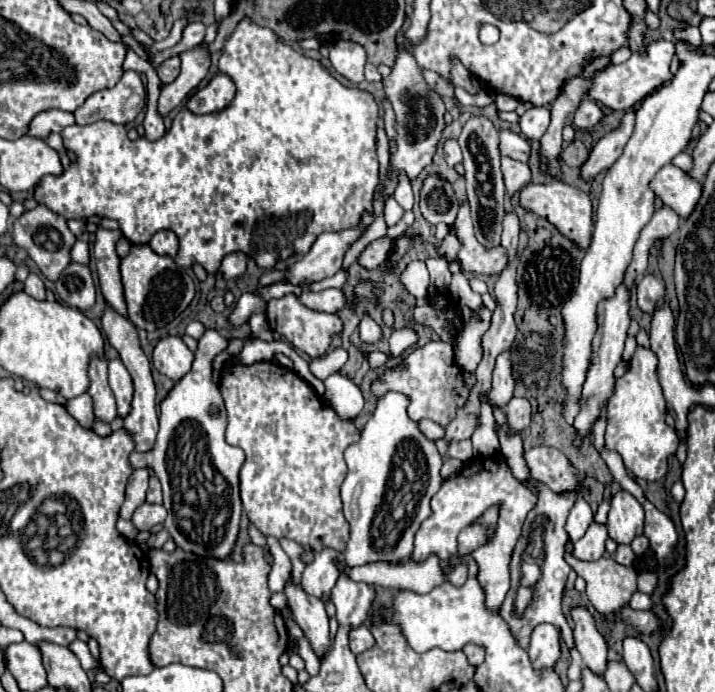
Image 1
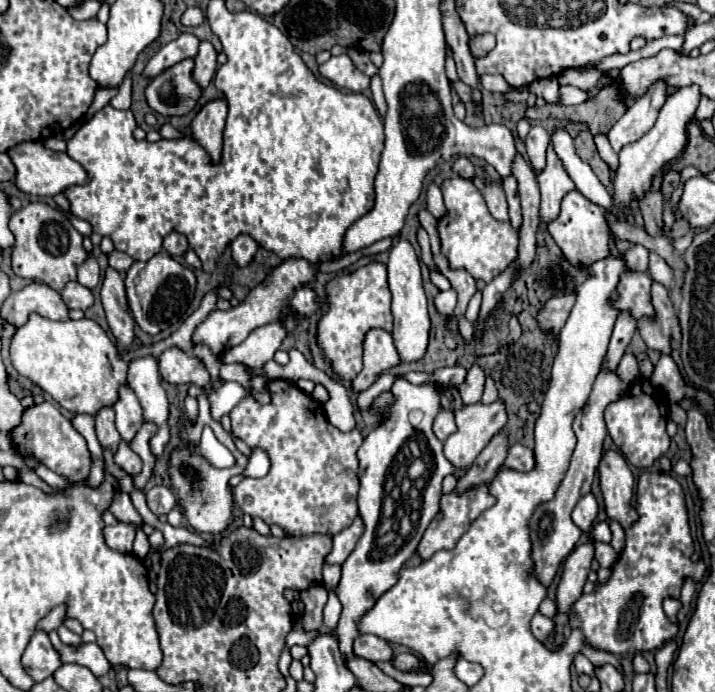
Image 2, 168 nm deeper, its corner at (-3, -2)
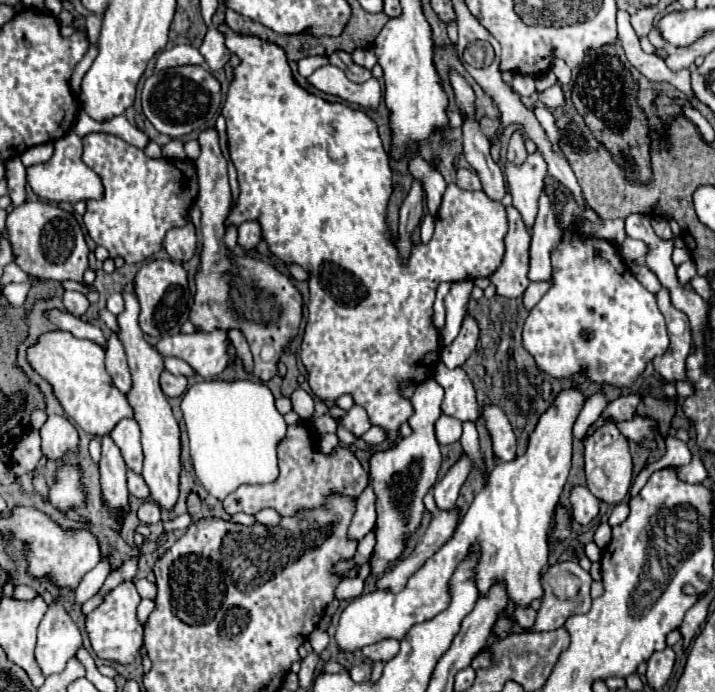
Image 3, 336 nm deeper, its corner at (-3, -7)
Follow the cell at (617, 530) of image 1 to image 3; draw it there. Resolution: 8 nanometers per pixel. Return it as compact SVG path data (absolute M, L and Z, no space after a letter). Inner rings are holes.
M610 420L604 422L600 428L596 428L592 434L588 434L584 440L586 448L586 480L588 480L588 490L598 498L604 500L610 506L616 506L624 502L630 494L630 484L632 484L632 458L628 450L628 440L618 432L616 424Z

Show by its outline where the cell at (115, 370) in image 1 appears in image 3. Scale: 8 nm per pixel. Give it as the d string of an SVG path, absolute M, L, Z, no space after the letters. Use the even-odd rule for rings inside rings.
M134 418L120 420L110 432L116 446L122 450L124 462L128 468L140 474L142 470L142 448L140 448L140 426Z

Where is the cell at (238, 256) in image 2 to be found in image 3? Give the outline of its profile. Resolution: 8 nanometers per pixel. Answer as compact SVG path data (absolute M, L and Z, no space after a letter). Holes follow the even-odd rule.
M252 220L238 226L238 246L242 246L244 250L254 250L260 238L262 238L262 232L260 232L258 222Z

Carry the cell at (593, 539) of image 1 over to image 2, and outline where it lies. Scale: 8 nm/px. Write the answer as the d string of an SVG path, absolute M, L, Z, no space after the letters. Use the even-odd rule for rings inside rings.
M588 541L576 547L564 561L560 583L556 585L558 613L568 613L576 599L582 595L582 587L590 573L590 561L594 559L594 545Z

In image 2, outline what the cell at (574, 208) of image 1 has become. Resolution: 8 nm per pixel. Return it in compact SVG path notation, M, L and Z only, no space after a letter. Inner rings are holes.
M570 191L562 201L562 211L556 221L548 225L548 231L556 245L562 249L566 259L576 267L588 267L594 261L608 257L608 239L610 229L602 215L602 207L588 201L580 191Z

